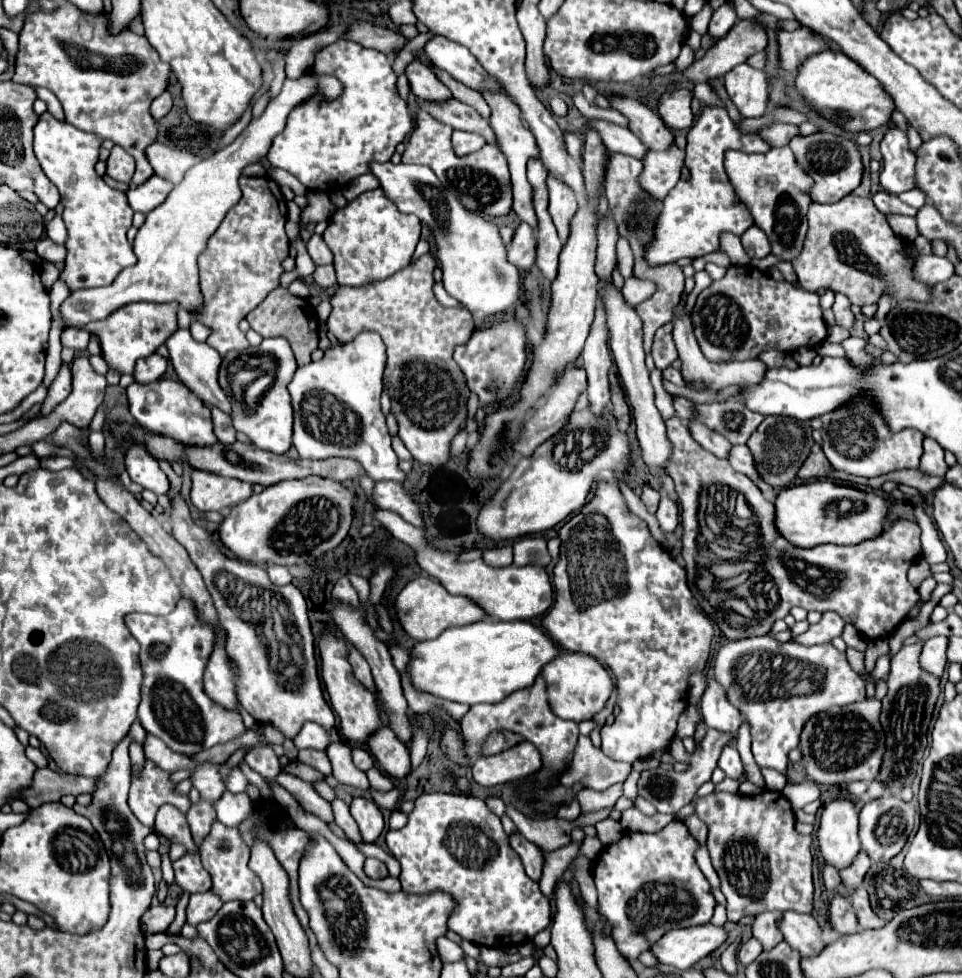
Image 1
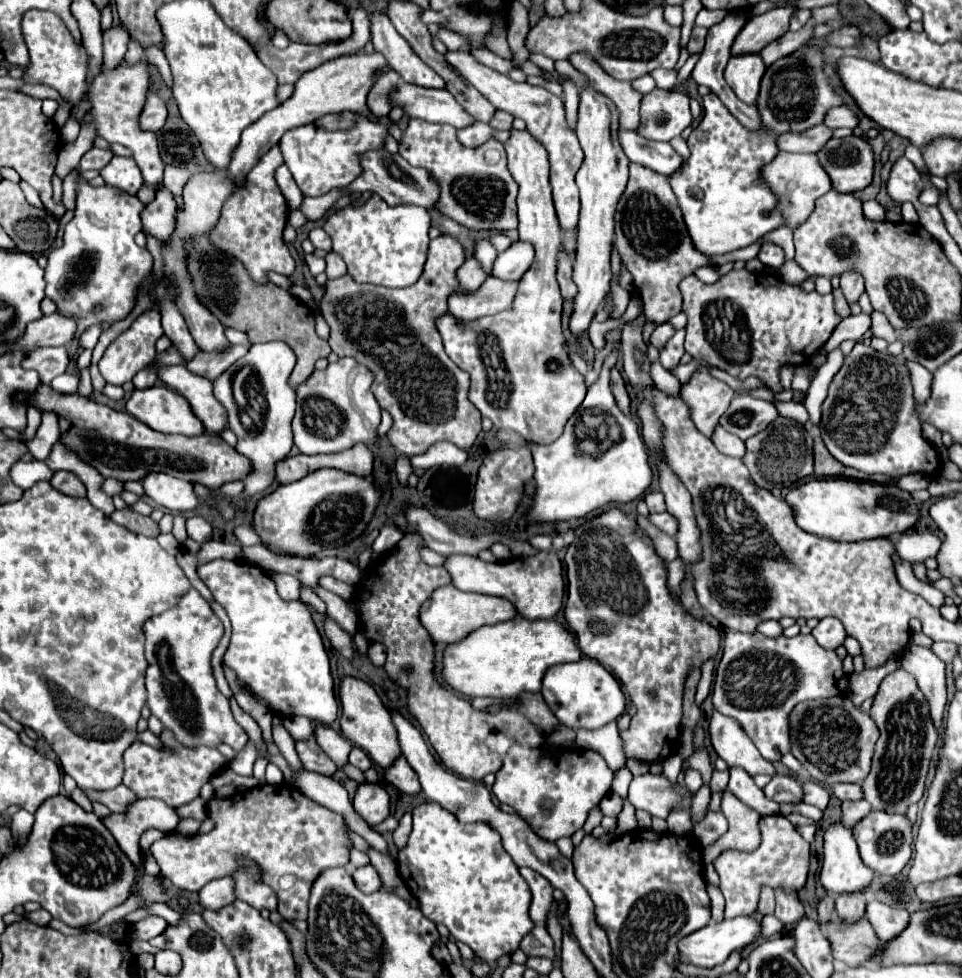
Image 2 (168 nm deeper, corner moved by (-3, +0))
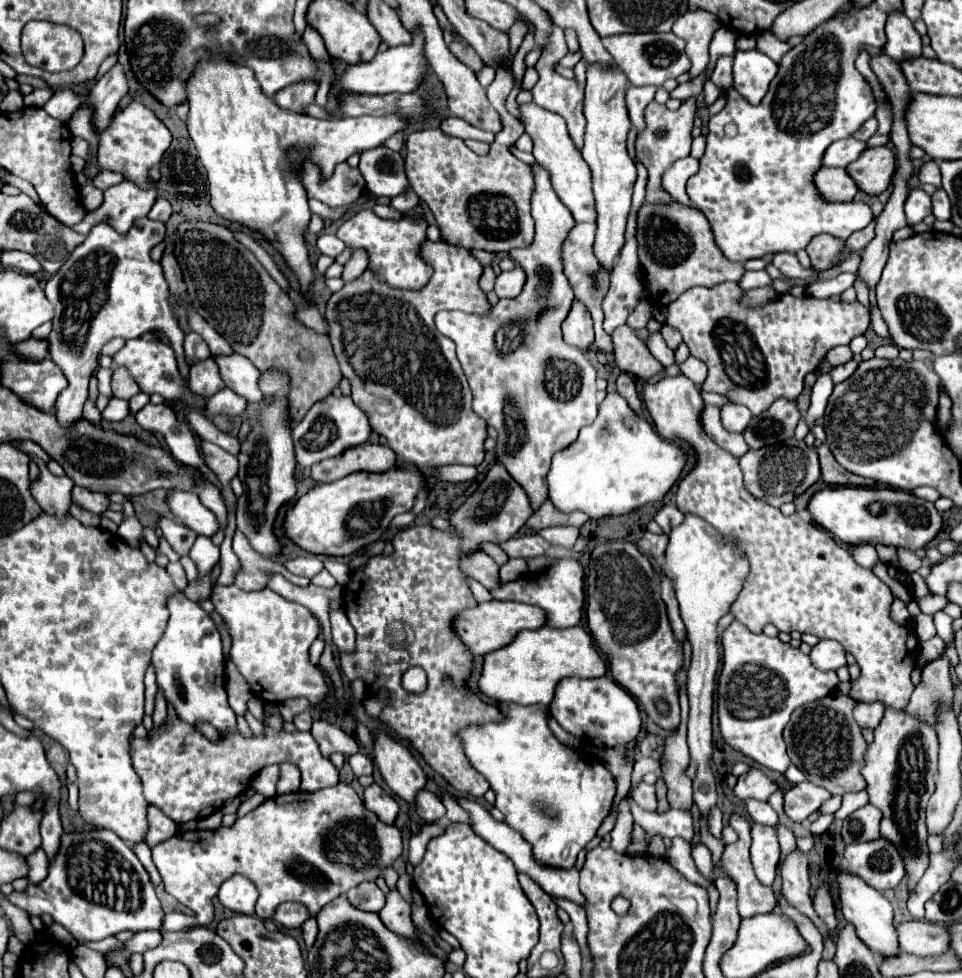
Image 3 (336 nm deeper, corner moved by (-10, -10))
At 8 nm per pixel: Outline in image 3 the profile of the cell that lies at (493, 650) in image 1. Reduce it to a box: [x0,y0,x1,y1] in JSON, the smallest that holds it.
[478,626,608,706]

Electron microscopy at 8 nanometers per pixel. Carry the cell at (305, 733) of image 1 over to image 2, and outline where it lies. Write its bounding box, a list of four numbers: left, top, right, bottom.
[285,716,313,740]

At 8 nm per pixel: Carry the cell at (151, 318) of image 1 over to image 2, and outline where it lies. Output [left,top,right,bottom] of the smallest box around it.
[99,310,163,386]

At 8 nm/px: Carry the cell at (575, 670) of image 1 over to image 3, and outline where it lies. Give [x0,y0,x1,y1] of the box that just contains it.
[550,676,640,746]

